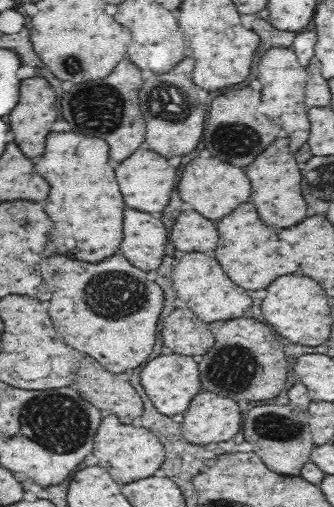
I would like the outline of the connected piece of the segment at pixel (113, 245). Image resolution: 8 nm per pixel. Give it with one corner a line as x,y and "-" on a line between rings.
74,132
48,134
46,152
34,160
34,166
50,184
46,212
56,224
48,240
52,252
68,254
84,262
102,262
120,248
122,212
126,206
108,160
108,144
100,138

